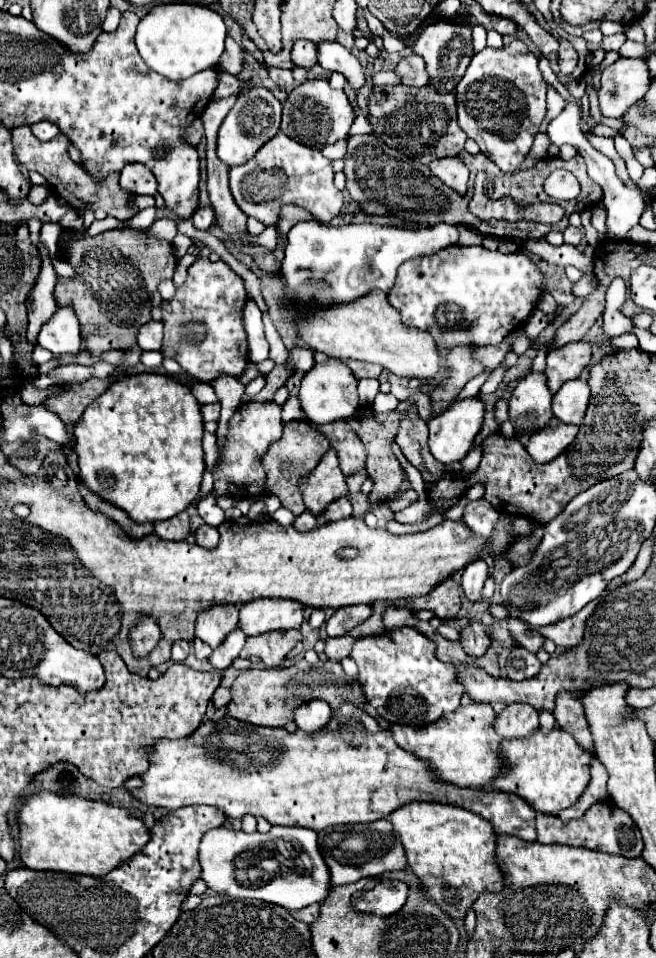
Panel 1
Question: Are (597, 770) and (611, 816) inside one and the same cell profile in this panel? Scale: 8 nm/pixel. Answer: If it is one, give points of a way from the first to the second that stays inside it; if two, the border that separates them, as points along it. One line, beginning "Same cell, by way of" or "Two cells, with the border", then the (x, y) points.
Two cells, with the border (558, 815), (565, 821), (578, 819), (586, 813), (590, 806), (610, 800)

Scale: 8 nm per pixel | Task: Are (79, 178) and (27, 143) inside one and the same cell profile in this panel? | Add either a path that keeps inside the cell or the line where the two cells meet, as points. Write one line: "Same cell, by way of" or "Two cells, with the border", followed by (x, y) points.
Same cell, by way of (49, 159)

